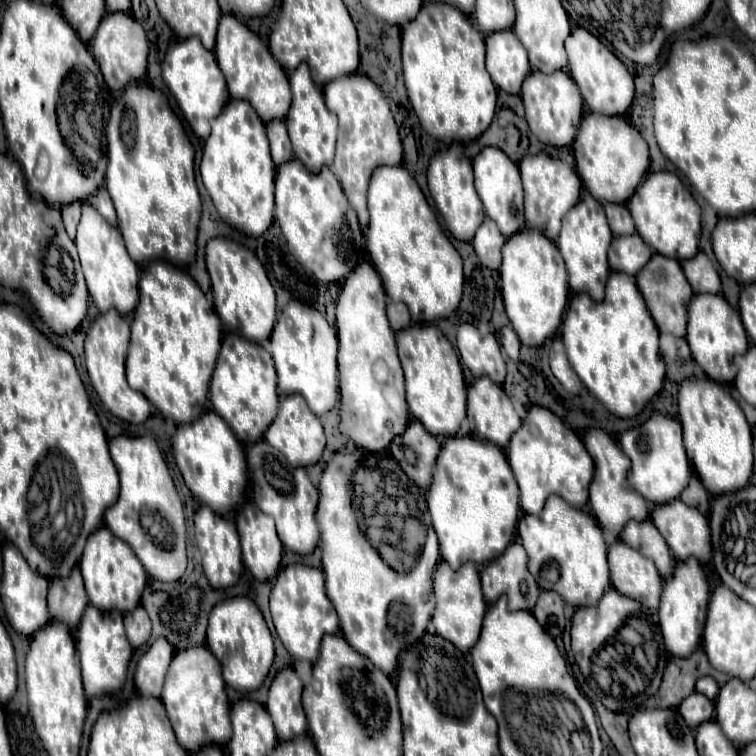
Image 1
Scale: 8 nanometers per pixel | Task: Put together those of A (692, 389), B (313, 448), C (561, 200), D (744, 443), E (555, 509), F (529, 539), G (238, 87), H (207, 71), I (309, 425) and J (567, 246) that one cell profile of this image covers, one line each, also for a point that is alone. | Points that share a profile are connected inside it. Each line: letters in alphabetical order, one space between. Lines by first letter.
A D
B I
C
E F
G
H
J

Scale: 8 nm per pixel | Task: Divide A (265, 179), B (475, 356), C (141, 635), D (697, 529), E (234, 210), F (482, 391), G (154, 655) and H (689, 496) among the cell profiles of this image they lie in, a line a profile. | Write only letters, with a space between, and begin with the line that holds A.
A E
B
C
D
F
G
H

